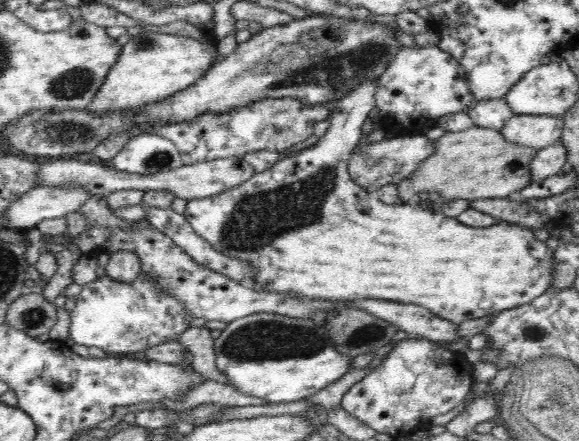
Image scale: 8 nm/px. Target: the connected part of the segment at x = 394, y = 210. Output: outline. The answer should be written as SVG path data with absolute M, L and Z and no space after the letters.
M368 79L358 83L352 92L349 92L343 99L332 104L332 113L329 117L330 127L322 135L322 138L315 145L304 149L296 157L288 157L278 161L271 169L256 173L252 178L247 179L236 187L227 189L222 193L204 199L187 200L186 209L183 216L190 223L196 235L208 241L216 251L235 257L240 261L245 261L249 265L256 267L258 271L256 277L251 279L252 283L258 283L263 290L275 291L282 295L298 295L299 299L323 299L324 301L354 301L354 299L384 299L384 301L400 301L400 303L416 304L425 307L433 314L440 316L450 322L459 324L466 319L484 317L485 315L496 316L501 311L523 306L533 299L540 297L545 291L551 289L551 283L555 281L553 271L553 251L548 248L546 242L538 241L534 236L534 229L523 228L521 225L501 222L499 225L492 225L486 228L472 228L459 223L456 218L448 217L440 211L433 211L431 208L422 209L413 207L407 203L398 205L388 205L380 202L373 194L360 187L349 175L348 161L354 153L354 149L360 144L362 139L362 126L368 118L371 109L376 107L376 91L378 91L378 80Z

